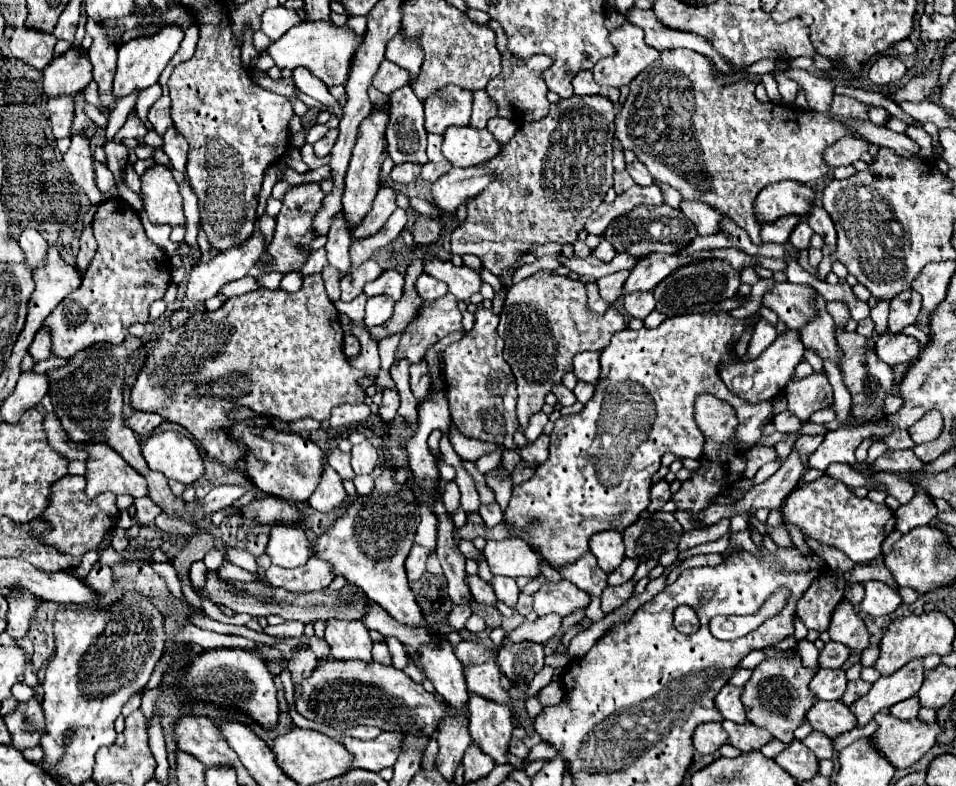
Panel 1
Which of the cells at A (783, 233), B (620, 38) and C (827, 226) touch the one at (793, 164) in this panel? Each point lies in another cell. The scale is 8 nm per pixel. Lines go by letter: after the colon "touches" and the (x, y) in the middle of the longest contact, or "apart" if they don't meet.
A: touches (760, 235)
B: touches (645, 69)
C: apart

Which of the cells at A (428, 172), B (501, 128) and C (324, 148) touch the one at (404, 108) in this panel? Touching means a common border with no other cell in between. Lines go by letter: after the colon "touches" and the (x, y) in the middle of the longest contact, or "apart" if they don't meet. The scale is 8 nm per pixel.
A: touches (426, 151)
B: apart
C: apart

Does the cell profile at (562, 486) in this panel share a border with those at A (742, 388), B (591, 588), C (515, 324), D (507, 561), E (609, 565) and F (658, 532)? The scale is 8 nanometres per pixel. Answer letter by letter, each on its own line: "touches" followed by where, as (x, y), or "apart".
A: touches (734, 392)
B: touches (574, 562)
C: touches (612, 336)
D: touches (503, 539)
E: touches (600, 532)
F: touches (634, 522)

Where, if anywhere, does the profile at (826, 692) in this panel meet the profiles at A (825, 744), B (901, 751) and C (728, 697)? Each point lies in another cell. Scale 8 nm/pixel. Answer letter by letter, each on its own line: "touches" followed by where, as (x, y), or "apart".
A: apart
B: apart
C: apart

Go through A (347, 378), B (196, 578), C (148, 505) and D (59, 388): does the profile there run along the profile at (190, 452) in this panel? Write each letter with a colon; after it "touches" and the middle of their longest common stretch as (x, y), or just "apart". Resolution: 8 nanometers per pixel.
A: touches (203, 452)
B: apart
C: apart
D: touches (147, 463)

